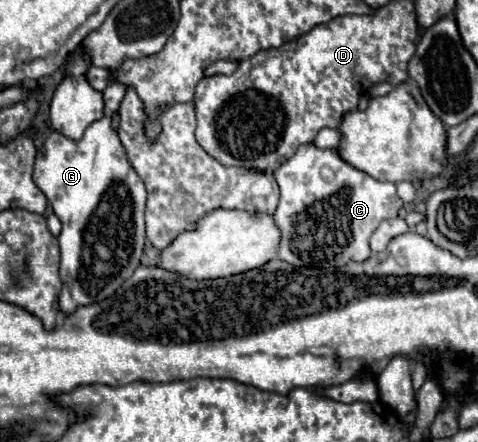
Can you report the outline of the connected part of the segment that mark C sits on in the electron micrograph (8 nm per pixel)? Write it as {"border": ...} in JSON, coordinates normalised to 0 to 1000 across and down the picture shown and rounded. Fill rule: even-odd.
{"border":[[[653,324],[623,333],[619,351],[590,369],[573,400],[586,423],[586,459],[573,482],[573,500],[590,527],[582,577],[615,604],[711,604],[728,590],[766,590],[778,577],[778,527],[803,495],[828,491],[841,468],[824,414],[791,410],[770,391],[728,373],[703,337],[665,337]]]}

